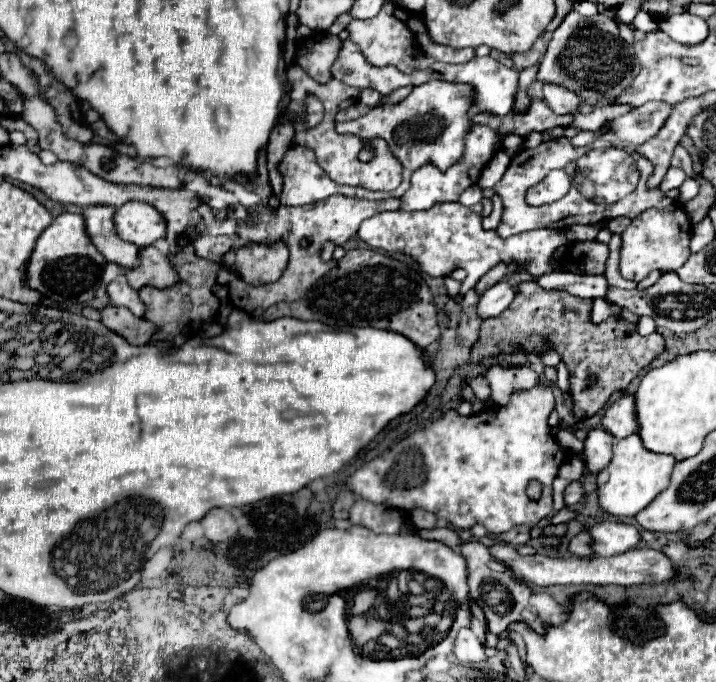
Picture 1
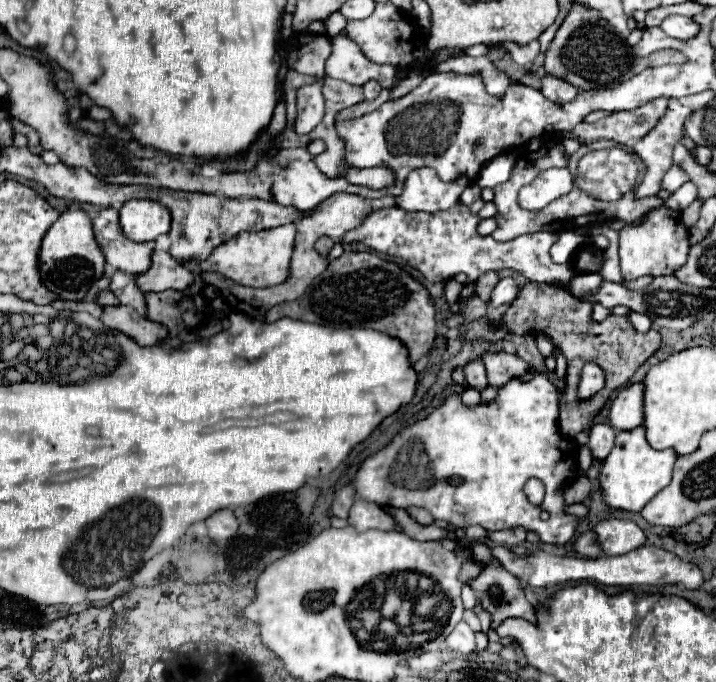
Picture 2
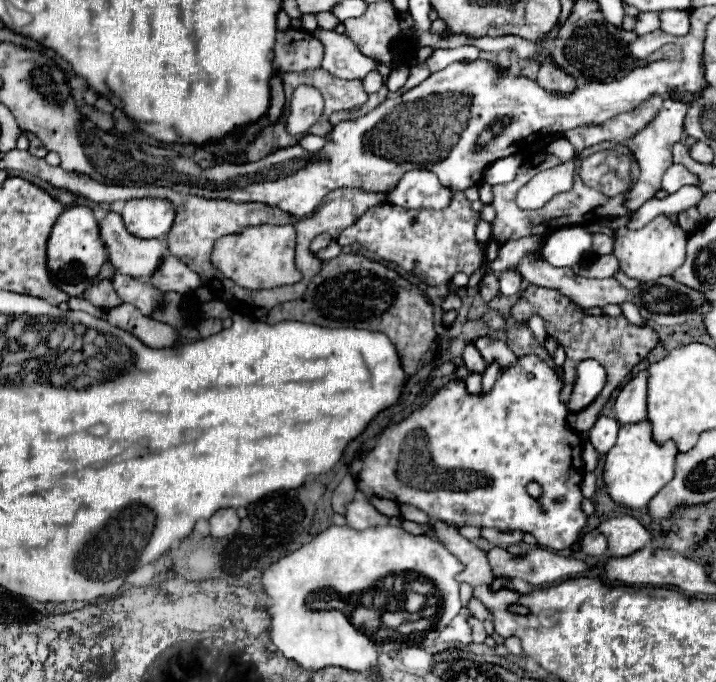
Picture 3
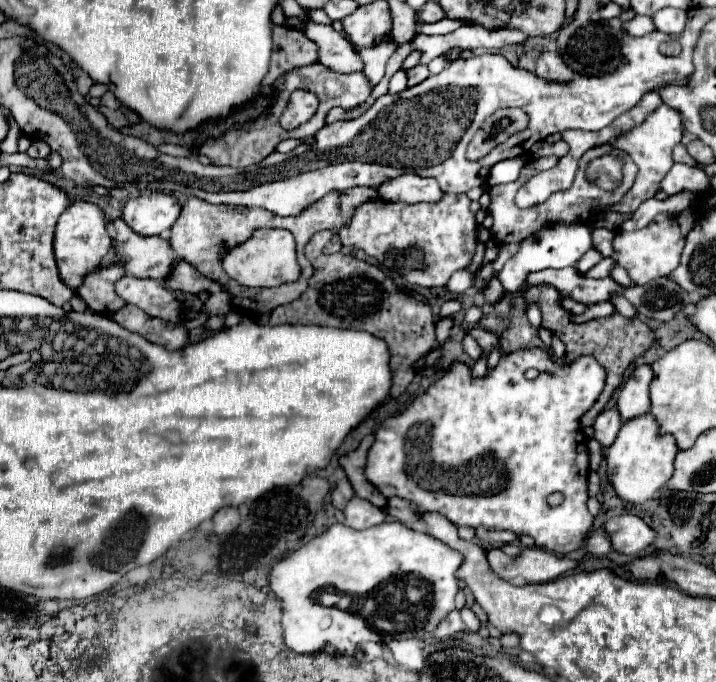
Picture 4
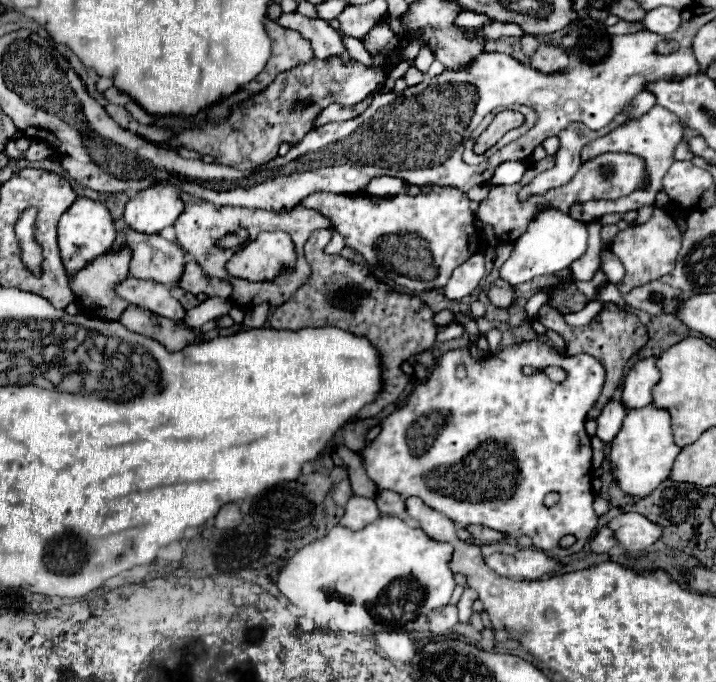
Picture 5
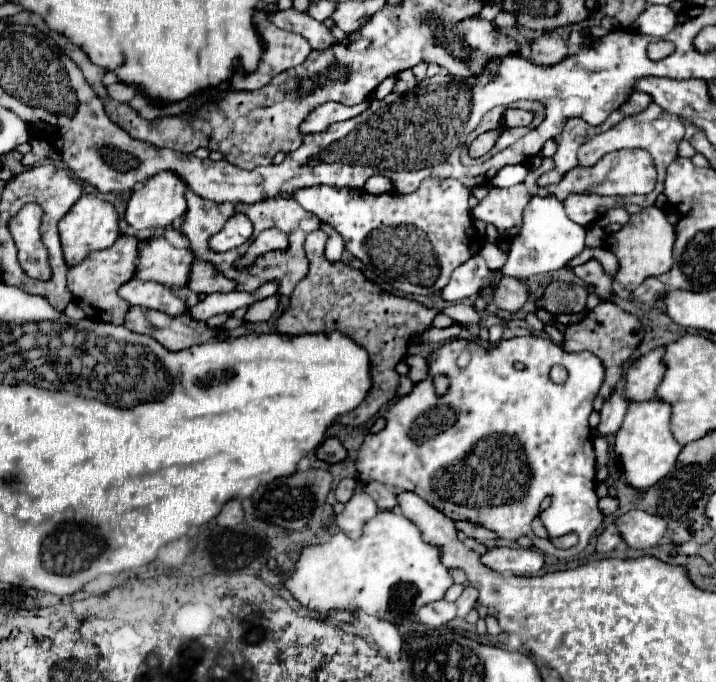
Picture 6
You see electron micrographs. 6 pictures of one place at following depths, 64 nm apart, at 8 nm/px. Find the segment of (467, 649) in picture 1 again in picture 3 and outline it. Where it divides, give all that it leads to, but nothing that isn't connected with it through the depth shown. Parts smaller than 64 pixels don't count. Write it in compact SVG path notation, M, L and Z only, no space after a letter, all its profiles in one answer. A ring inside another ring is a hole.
M456 616L454 622L452 622L452 626L446 628L446 630L440 634L440 638L442 638L444 642L448 642L452 648L462 648L462 650L464 650L464 648L472 642L470 624L464 622L462 616Z

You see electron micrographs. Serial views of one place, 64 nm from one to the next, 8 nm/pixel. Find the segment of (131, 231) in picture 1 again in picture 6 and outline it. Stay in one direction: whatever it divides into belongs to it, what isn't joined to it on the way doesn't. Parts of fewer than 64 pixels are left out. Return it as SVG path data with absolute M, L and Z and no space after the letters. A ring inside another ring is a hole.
M170 172L156 174L154 178L150 178L150 182L146 182L130 196L124 212L124 220L138 232L154 232L158 228L166 228L186 212L184 192L186 192L186 186L182 186L182 180L176 174L170 174Z

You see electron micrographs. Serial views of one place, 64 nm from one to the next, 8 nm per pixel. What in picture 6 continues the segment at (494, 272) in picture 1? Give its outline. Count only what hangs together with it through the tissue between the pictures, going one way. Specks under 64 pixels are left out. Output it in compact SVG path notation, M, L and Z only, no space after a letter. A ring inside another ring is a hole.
M502 278L494 288L494 304L502 310L516 312L528 300L528 288L522 282L514 282L514 278Z

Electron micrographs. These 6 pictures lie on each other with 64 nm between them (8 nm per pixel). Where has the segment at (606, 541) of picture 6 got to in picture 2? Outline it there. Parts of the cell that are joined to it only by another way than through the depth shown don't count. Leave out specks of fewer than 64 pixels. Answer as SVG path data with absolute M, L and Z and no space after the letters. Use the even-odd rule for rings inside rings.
M584 532L574 540L574 552L588 556L588 558L600 558L602 550L598 546L598 538L594 532Z

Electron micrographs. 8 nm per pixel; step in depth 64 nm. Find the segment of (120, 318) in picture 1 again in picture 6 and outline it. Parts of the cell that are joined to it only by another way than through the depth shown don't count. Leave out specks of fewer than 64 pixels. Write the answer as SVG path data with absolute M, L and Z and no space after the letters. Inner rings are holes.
M132 306L126 314L124 326L136 334L146 334L160 342L166 350L178 352L190 348L192 344L204 344L218 338L218 330L206 326L206 322L194 322L188 310L180 318L172 318L168 314L160 314L158 310L148 310L140 306Z

